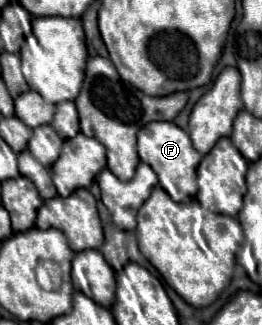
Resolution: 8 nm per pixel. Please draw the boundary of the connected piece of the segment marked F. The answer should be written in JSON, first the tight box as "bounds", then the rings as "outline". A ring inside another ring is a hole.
{"bounds":[138,122,202,202],"outline":[[[152,122],[140,128],[138,132],[138,156],[142,162],[150,164],[158,174],[160,186],[175,202],[188,202],[196,196],[196,168],[202,160],[202,154],[194,150],[188,132],[178,128],[174,122]]]}

